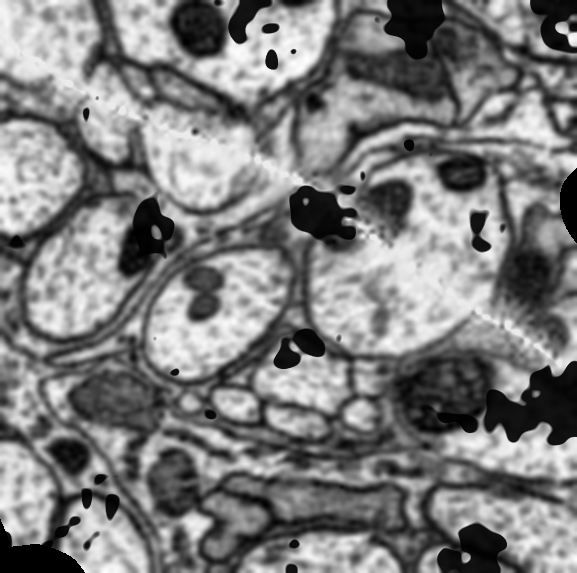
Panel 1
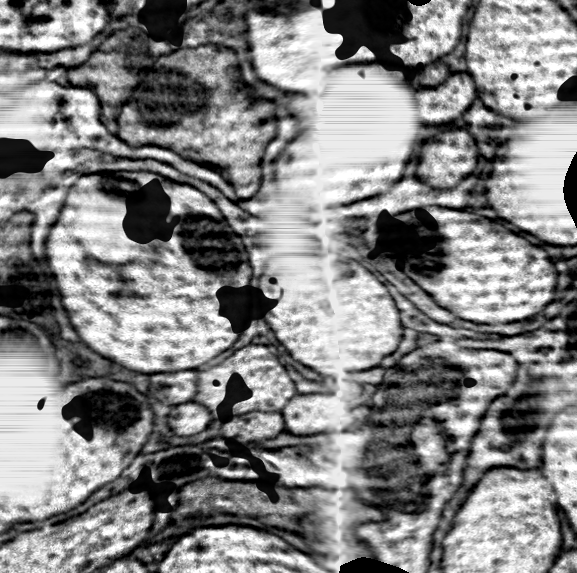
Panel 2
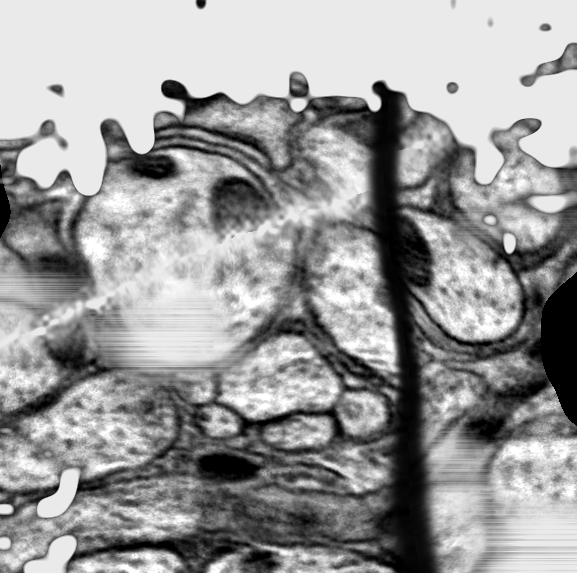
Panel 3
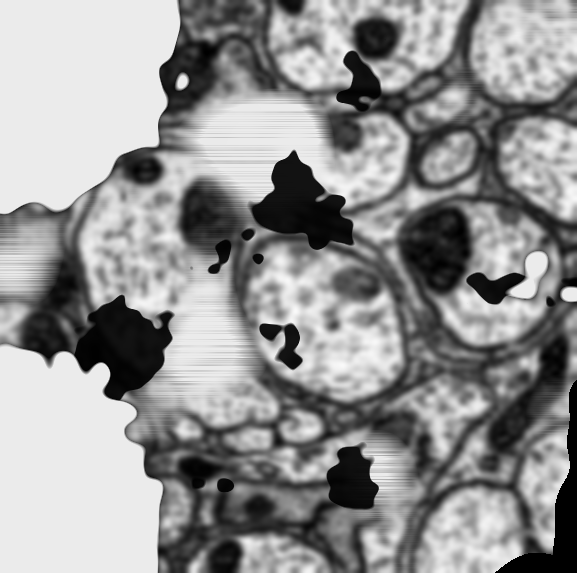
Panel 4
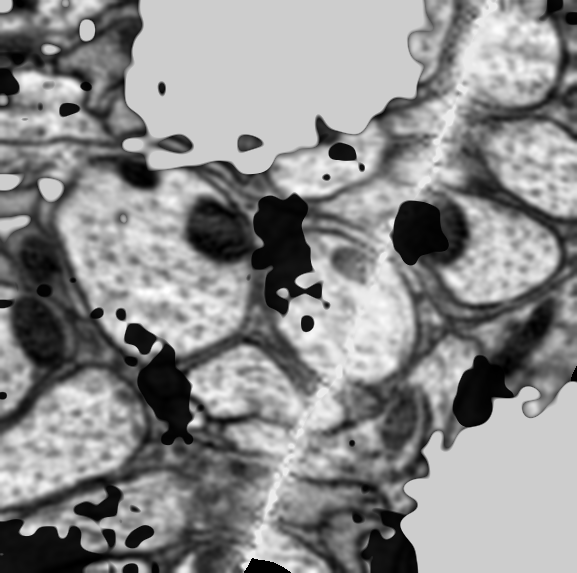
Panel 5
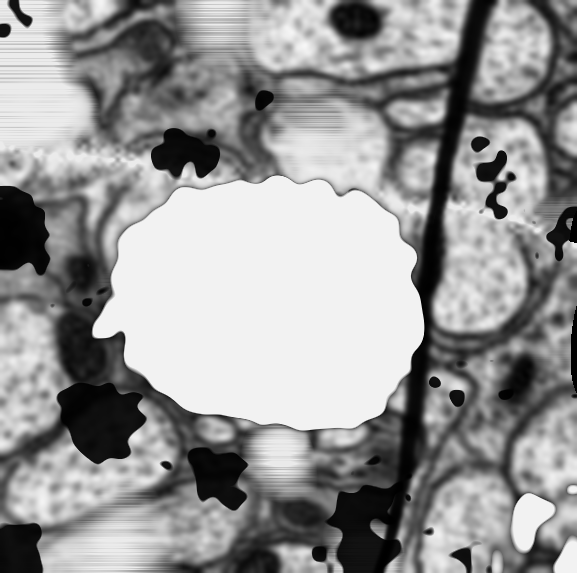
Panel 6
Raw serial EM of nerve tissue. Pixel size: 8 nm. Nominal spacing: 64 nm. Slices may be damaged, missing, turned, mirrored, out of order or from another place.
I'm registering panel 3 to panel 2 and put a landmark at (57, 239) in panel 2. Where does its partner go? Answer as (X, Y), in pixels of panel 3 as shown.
(83, 225)

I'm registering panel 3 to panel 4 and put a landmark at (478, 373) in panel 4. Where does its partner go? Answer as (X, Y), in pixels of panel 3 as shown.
(468, 365)

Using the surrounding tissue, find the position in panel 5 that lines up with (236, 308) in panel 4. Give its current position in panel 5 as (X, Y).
(253, 296)

